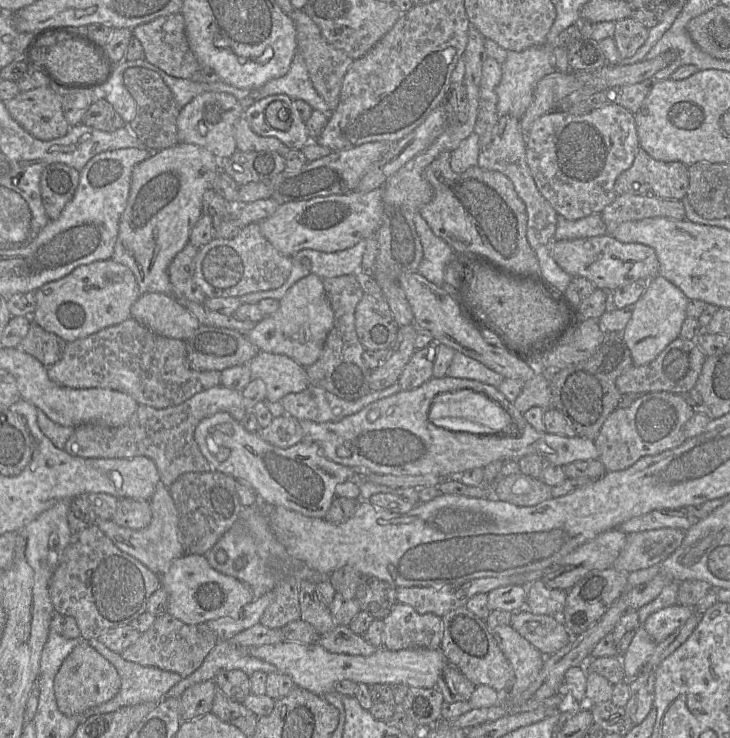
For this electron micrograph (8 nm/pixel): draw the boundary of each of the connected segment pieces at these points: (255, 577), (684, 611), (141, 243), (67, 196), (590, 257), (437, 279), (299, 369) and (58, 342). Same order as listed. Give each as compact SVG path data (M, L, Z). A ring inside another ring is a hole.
M261 502L250 507L242 506L236 522L224 533L218 542L204 554L204 557L213 569L249 585L253 592L254 599L272 591L278 582L277 577L269 567L268 562L271 557L283 559L286 563L290 563L295 567L296 563L303 563L292 557L272 532L267 516L267 512L272 507L275 506L267 506ZM220 549L224 550L227 554L227 559L224 563L219 563L216 560L216 553ZM239 557L246 558L246 565L240 569L235 569L234 563Z
M675 604L652 613L642 626L659 643L683 626L694 613L695 607Z
M178 143L175 146L163 149L158 152L153 152L150 158L138 163L134 167L131 176L130 193L126 208L121 215L119 221L118 236L114 245L114 252L111 259L113 259L117 263L125 265L133 272L142 295L146 293L156 292L174 296L173 288L168 274L169 265L171 264L177 253L179 253L189 242L191 230L202 215L203 195L206 190L211 189L212 182L215 179L217 172L220 170L221 162L222 160L219 160L210 151L201 146L194 144Z
M66 164L48 165L40 178L42 204L50 221L56 220L71 201L79 183L79 171Z
M609 234L573 240L553 240L550 254L571 277L584 277L601 290L614 291L636 280L650 280L659 275L659 261L652 247L640 243L623 243Z
M419 213L414 216L414 223L423 247L423 258L417 272L429 282L443 287L446 266L455 251L443 239L433 233Z
M260 351L248 365L252 379L264 381L270 402L280 402L287 394L302 392L310 385L306 368L286 355Z
M32 322L18 347L38 359L45 367L51 367L60 361L67 344L61 337Z

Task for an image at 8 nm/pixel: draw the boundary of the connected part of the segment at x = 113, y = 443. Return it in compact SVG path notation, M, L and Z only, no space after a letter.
M219 385L197 393L177 406L156 409L139 405L130 420L121 427L88 423L75 428L64 450L70 455L83 458L114 459L146 456L155 463L160 483L168 488L182 474L212 470L195 441L194 432L203 419L218 412L227 412L241 422L246 414L243 393Z

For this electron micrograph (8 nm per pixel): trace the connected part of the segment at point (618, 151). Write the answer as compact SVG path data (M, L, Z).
M607 105L584 115L552 111L539 117L526 134L526 161L539 192L558 215L571 221L601 214L615 200L615 181L632 166L639 148L634 114L619 105Z

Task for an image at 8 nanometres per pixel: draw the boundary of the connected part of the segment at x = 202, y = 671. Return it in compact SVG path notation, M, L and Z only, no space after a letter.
M219 641L208 653L202 665L172 687L161 700L171 697L180 698L189 687L204 681L215 680L222 670L241 670L249 677L256 671L266 674L277 671L273 664L251 656L247 648L249 647L240 647L230 641Z

